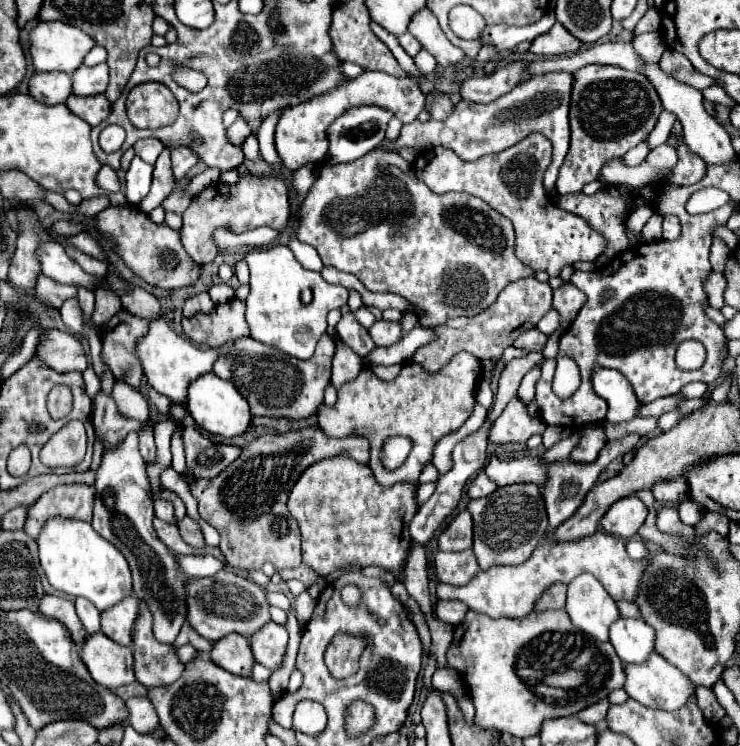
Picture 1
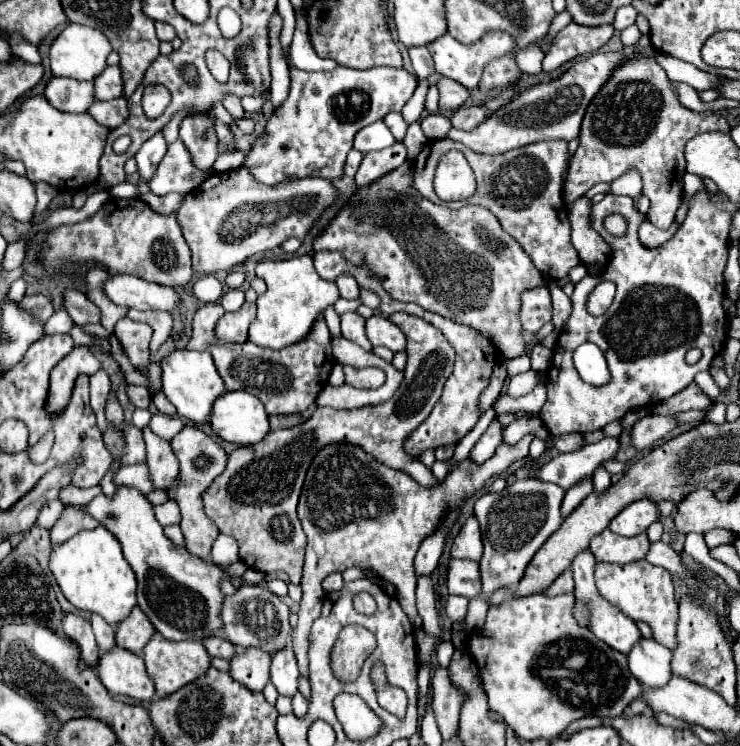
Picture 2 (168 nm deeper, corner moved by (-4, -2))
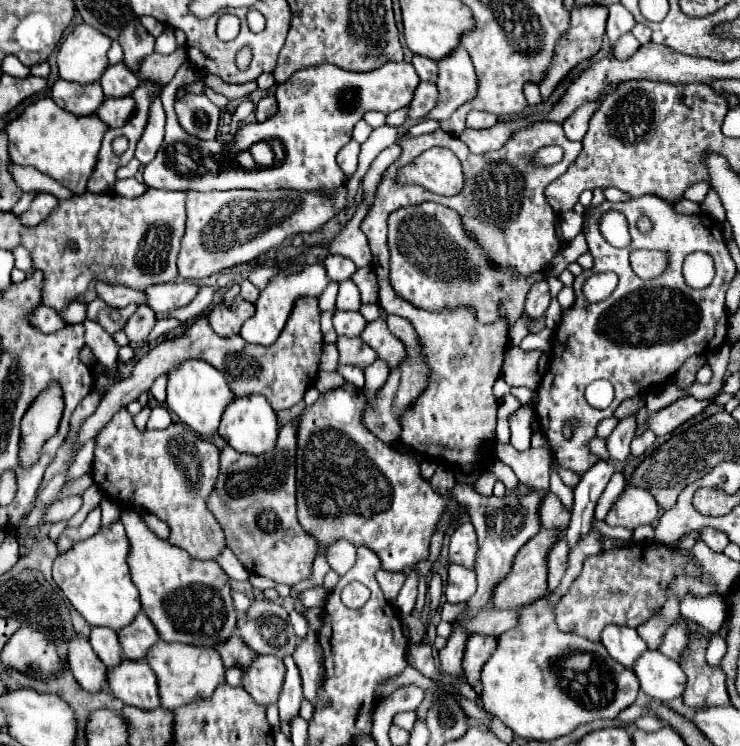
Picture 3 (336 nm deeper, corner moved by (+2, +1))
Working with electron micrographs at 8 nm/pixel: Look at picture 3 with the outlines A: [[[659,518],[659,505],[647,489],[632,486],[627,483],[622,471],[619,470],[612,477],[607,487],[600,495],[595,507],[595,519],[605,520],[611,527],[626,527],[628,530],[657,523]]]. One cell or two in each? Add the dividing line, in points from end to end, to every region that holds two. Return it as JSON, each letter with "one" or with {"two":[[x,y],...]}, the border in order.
{"A":{"two":[[628,483],[619,492],[605,514],[605,519]]}}

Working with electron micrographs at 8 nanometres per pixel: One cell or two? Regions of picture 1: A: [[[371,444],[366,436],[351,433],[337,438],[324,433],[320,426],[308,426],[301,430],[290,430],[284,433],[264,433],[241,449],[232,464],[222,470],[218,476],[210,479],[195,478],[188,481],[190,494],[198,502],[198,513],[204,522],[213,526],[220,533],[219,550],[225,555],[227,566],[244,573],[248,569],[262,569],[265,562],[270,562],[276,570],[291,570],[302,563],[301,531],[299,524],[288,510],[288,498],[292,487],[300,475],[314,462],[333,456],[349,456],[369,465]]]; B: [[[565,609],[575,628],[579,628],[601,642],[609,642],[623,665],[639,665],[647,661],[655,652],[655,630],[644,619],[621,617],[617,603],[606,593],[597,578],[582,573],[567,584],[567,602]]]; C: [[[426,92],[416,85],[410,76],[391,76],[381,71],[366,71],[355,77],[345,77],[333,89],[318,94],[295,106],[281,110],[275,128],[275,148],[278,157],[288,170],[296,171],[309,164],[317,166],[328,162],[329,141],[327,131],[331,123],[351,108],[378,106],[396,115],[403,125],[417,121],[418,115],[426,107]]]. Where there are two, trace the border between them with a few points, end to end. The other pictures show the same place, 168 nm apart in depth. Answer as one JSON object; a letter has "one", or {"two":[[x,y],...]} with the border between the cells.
{"A":"one","B":{"two":[[620,616],[609,626],[609,640]]},"C":"one"}

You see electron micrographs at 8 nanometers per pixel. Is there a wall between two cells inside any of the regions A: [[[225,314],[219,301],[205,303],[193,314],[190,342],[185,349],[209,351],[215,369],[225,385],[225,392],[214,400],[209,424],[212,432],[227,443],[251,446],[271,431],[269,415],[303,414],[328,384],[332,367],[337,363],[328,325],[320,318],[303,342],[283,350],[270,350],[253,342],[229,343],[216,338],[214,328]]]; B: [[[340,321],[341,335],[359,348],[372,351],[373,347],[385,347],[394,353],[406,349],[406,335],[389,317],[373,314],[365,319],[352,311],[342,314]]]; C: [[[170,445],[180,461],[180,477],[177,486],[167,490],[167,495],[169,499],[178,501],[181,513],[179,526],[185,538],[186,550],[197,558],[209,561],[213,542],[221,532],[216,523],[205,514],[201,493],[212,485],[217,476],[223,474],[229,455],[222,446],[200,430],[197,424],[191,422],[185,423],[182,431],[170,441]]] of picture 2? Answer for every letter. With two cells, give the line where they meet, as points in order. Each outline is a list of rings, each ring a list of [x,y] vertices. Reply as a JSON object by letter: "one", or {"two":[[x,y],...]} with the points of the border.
{"A":{"two":[[225,391],[243,389],[253,393],[261,401],[264,410],[269,414]]},"B":{"two":[[366,319],[364,322],[365,335],[373,346]]},"C":"one"}

